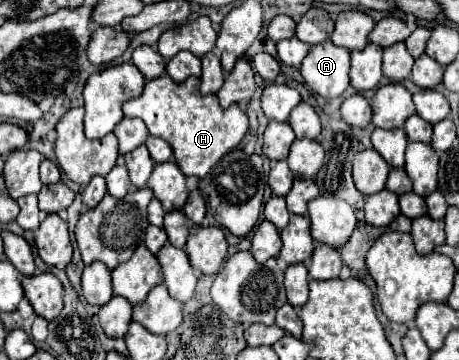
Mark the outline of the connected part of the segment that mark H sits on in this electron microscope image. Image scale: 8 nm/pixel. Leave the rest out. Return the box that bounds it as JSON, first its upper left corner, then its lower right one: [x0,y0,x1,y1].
[124,75,250,177]

